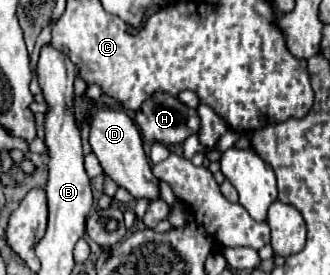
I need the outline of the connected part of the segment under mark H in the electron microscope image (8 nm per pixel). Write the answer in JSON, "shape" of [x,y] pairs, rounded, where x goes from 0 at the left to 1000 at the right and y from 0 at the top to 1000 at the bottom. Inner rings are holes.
{"shape":[[[467,335],[412,400],[412,451],[442,516],[491,516],[515,531],[594,487],[606,465],[606,422],[539,356],[503,335]]]}

